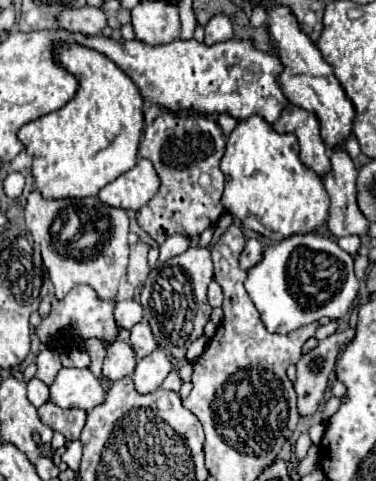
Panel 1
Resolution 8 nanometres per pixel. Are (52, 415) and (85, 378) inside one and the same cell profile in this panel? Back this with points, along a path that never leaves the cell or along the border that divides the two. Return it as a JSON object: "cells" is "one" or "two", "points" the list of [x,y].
{"cells":"two","points":[[51,401],[54,404],[56,404],[56,406],[59,406],[63,409],[82,409],[85,410],[87,413]]}

